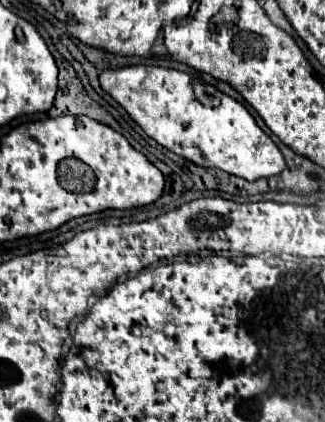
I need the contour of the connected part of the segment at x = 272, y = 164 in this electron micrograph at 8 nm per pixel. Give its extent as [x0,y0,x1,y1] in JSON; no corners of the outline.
[99,65,285,181]

